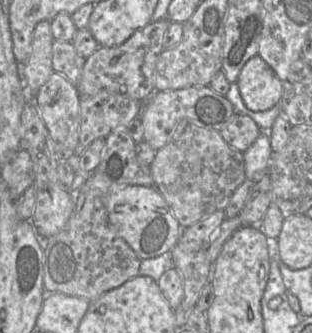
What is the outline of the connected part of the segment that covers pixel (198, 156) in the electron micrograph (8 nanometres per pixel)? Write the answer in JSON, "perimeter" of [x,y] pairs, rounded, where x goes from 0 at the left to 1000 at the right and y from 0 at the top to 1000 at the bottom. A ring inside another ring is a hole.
{"perimeter":[[[606,360],[577,363],[535,435],[500,453],[481,492],[494,562],[516,580],[580,685],[599,685],[699,631],[721,631],[753,571],[782,547],[779,459],[731,435],[702,393],[625,375]]]}

